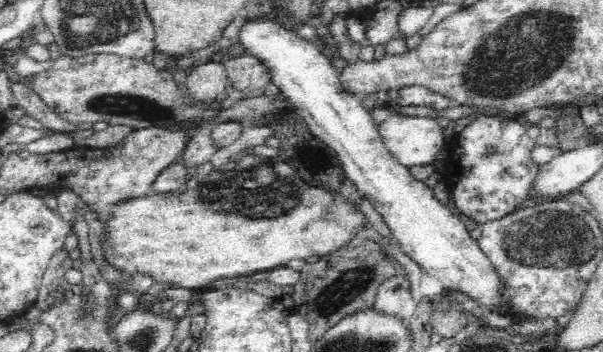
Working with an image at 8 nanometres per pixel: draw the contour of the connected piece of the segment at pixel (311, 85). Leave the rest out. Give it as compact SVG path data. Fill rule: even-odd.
M253 19L246 22L238 34L238 42L244 47L245 52L257 56L273 72L272 84L276 85L284 97L294 103L297 114L308 125L314 136L322 138L340 158L345 176L350 179L360 194L366 196L366 200L382 216L386 226L392 231L392 236L399 243L401 249L434 278L438 278L444 285L445 291L454 290L464 296L468 296L472 302L476 302L478 310L482 312L483 324L494 328L512 328L516 324L536 322L540 317L526 315L522 311L512 311L512 297L506 295L508 281L500 277L498 267L490 261L490 257L482 251L478 241L470 236L470 231L464 222L449 210L449 206L442 204L432 193L432 188L418 181L410 173L408 167L402 166L395 160L387 148L383 145L377 125L359 101L358 96L348 94L339 84L339 71L332 66L330 59L326 59L310 41L296 34L289 28L268 19Z

